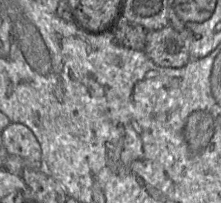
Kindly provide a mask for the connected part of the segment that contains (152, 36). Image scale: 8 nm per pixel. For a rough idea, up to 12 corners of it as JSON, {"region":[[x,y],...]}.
{"region":[[170,25],[147,31],[144,52],[160,67],[191,60],[186,39]]}

